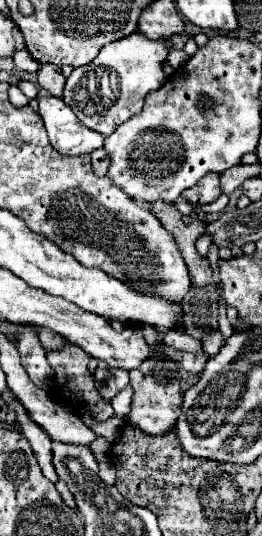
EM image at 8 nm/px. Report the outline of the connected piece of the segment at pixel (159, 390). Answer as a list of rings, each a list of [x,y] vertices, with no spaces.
[[[148,324],[142,326],[140,330],[152,354],[148,356],[148,360],[142,362],[138,370],[130,370],[130,386],[134,388],[134,396],[132,396],[132,412],[128,414],[128,422],[132,426],[138,426],[142,432],[158,436],[172,430],[180,416],[180,408],[182,408],[180,368],[178,368],[178,362],[170,360],[158,350],[158,346],[164,342],[164,332],[160,332],[158,328],[150,328]]]

